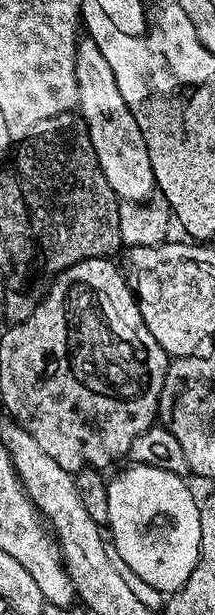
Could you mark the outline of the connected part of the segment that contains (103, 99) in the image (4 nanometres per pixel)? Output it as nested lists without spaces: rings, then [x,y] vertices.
[[[85,38],[78,43],[75,76],[79,86],[79,115],[85,119],[91,146],[95,146],[95,158],[99,158],[99,166],[107,182],[111,182],[111,190],[115,190],[120,201],[149,200],[154,195],[155,185],[147,142],[143,142],[143,130],[139,130],[135,114],[127,110],[127,102],[123,102],[123,94],[119,94],[115,74],[111,74],[107,58],[103,58],[93,40]]]

